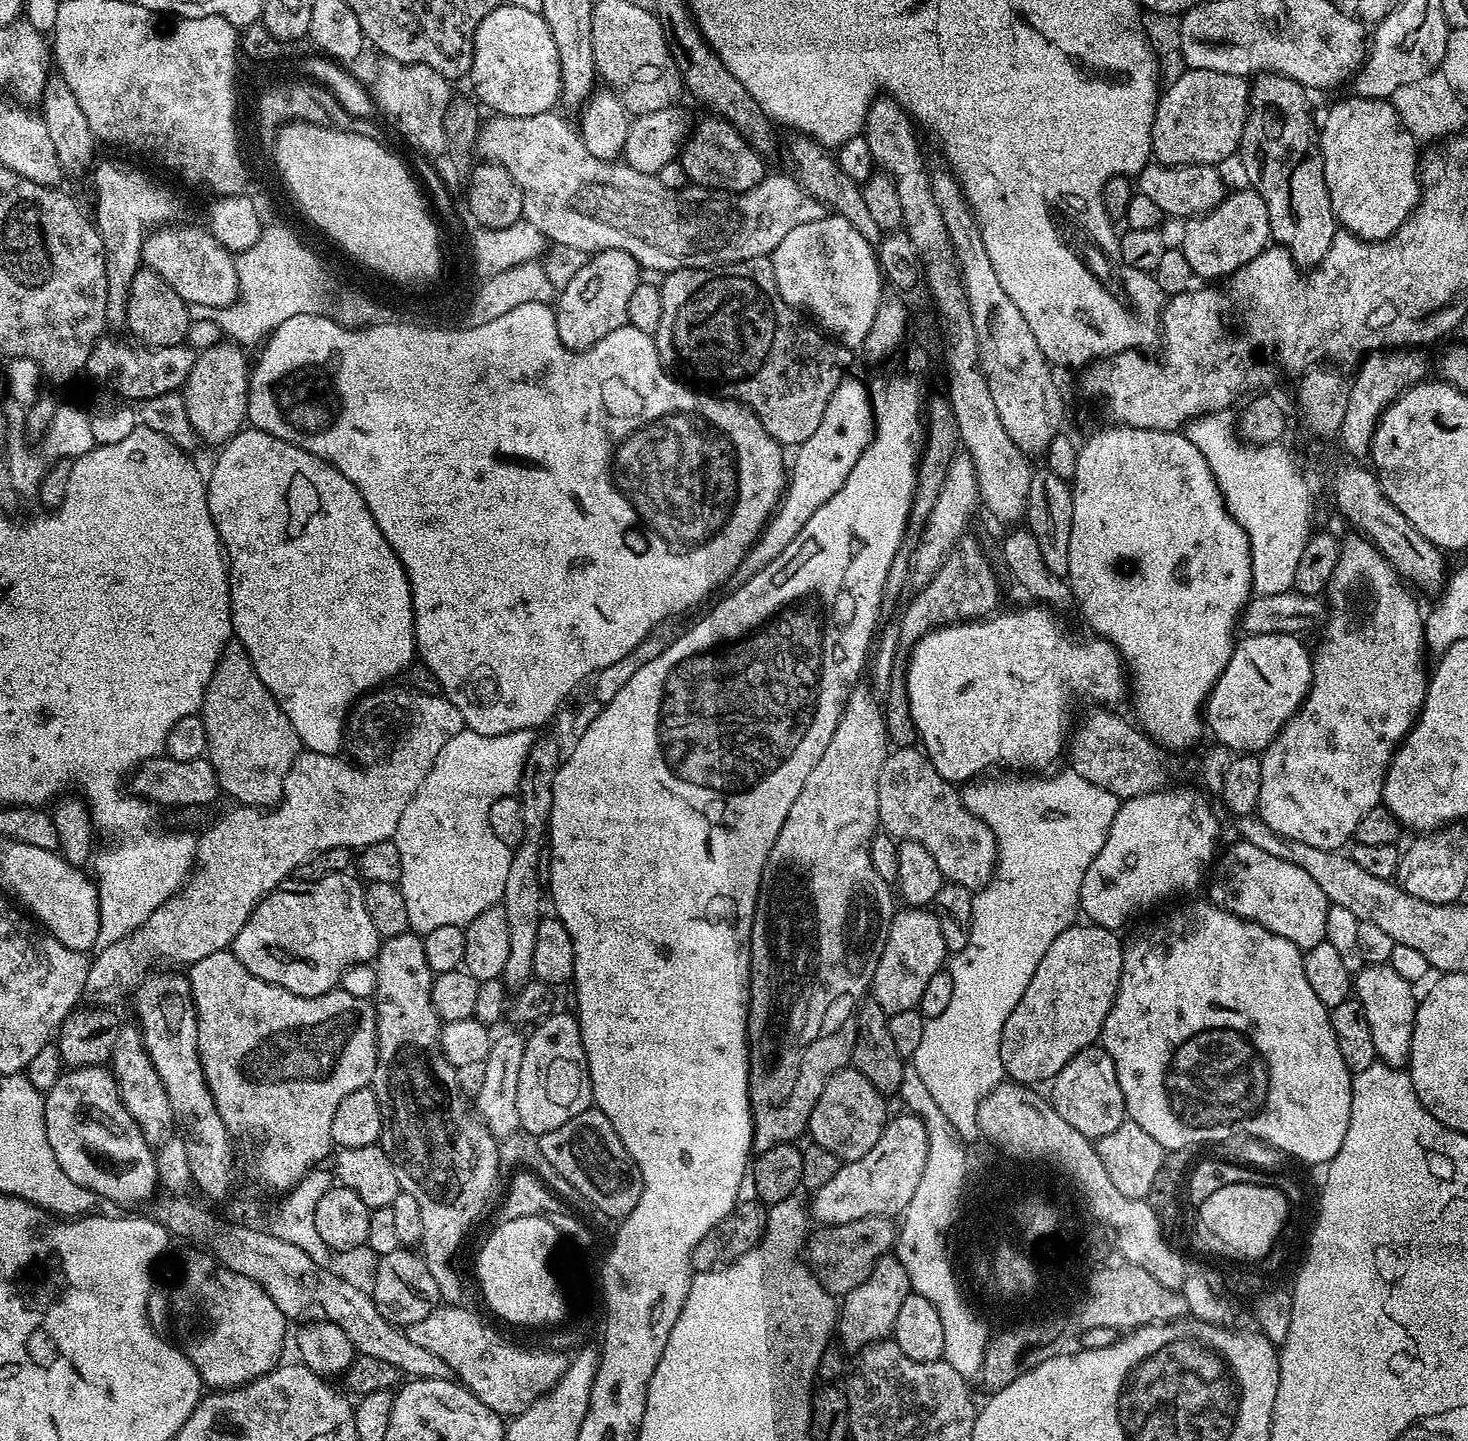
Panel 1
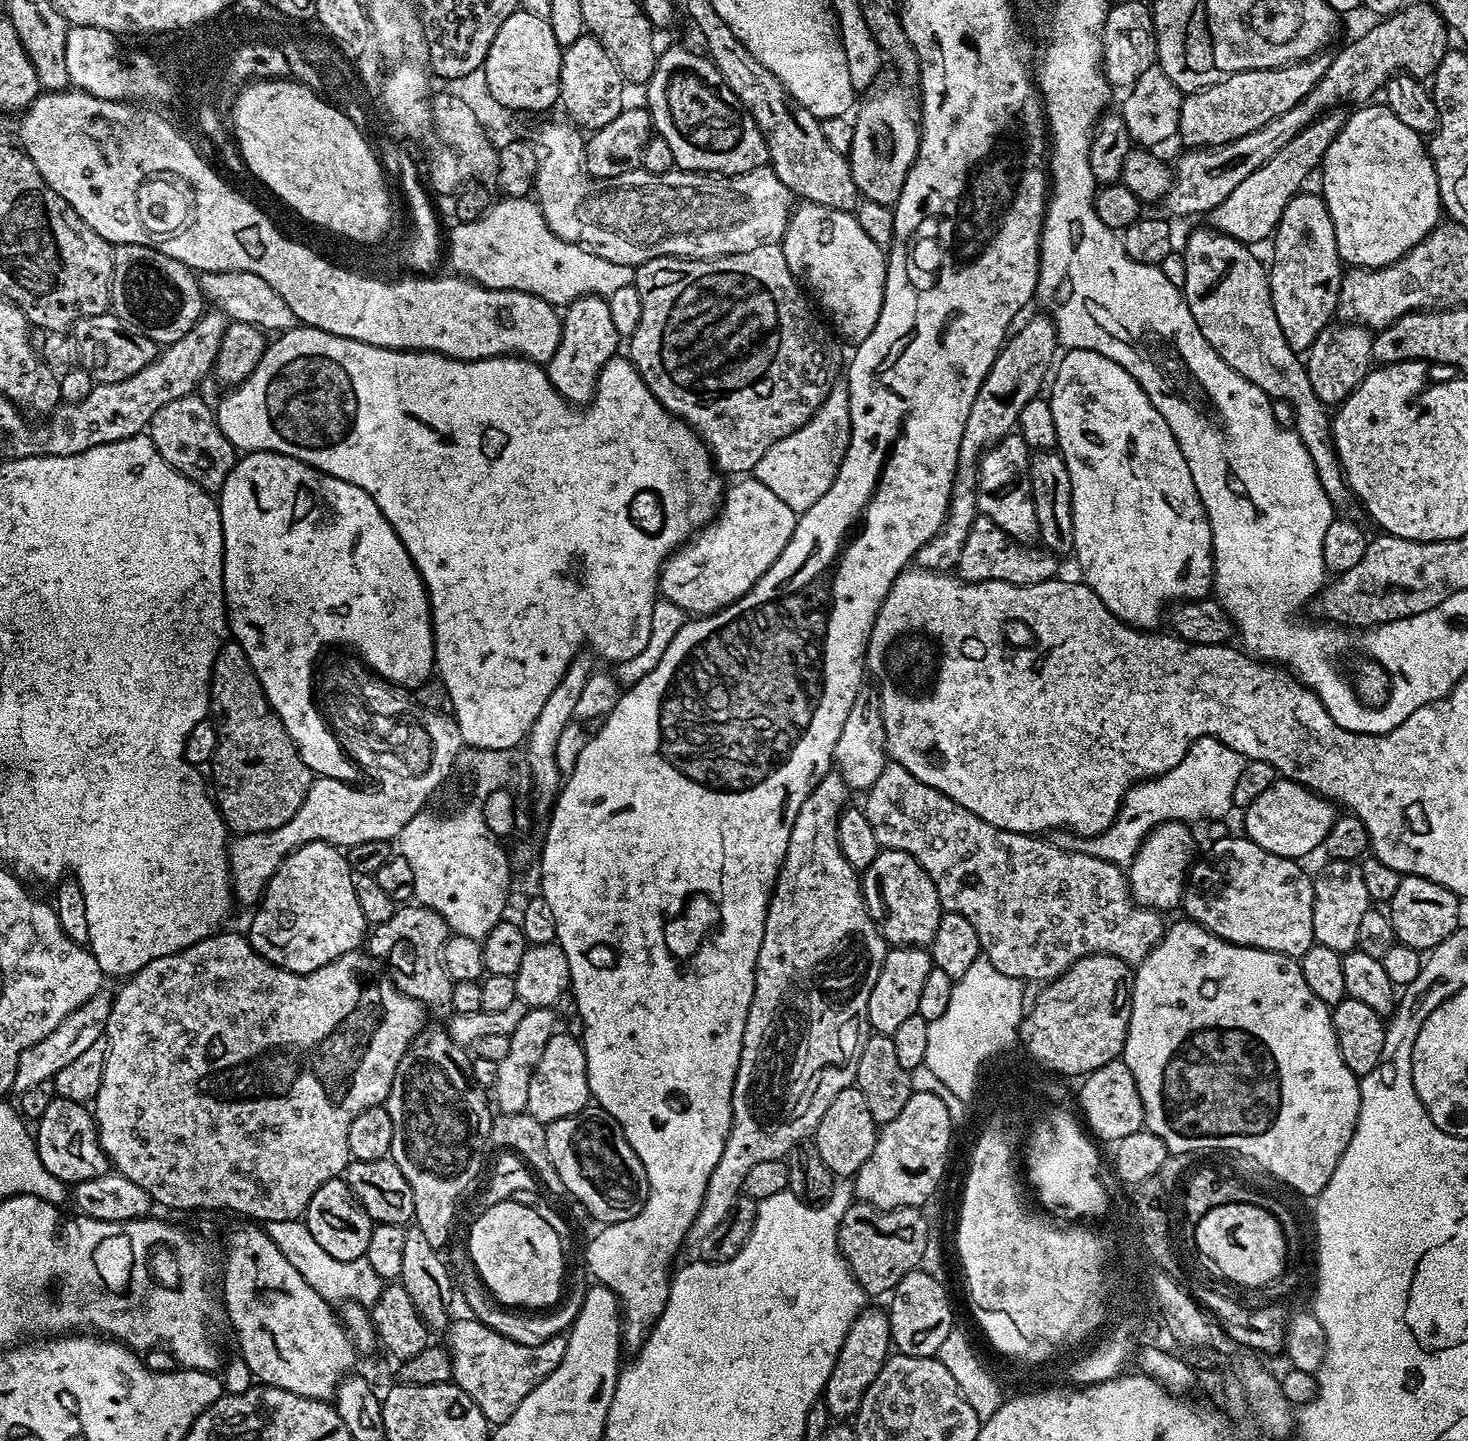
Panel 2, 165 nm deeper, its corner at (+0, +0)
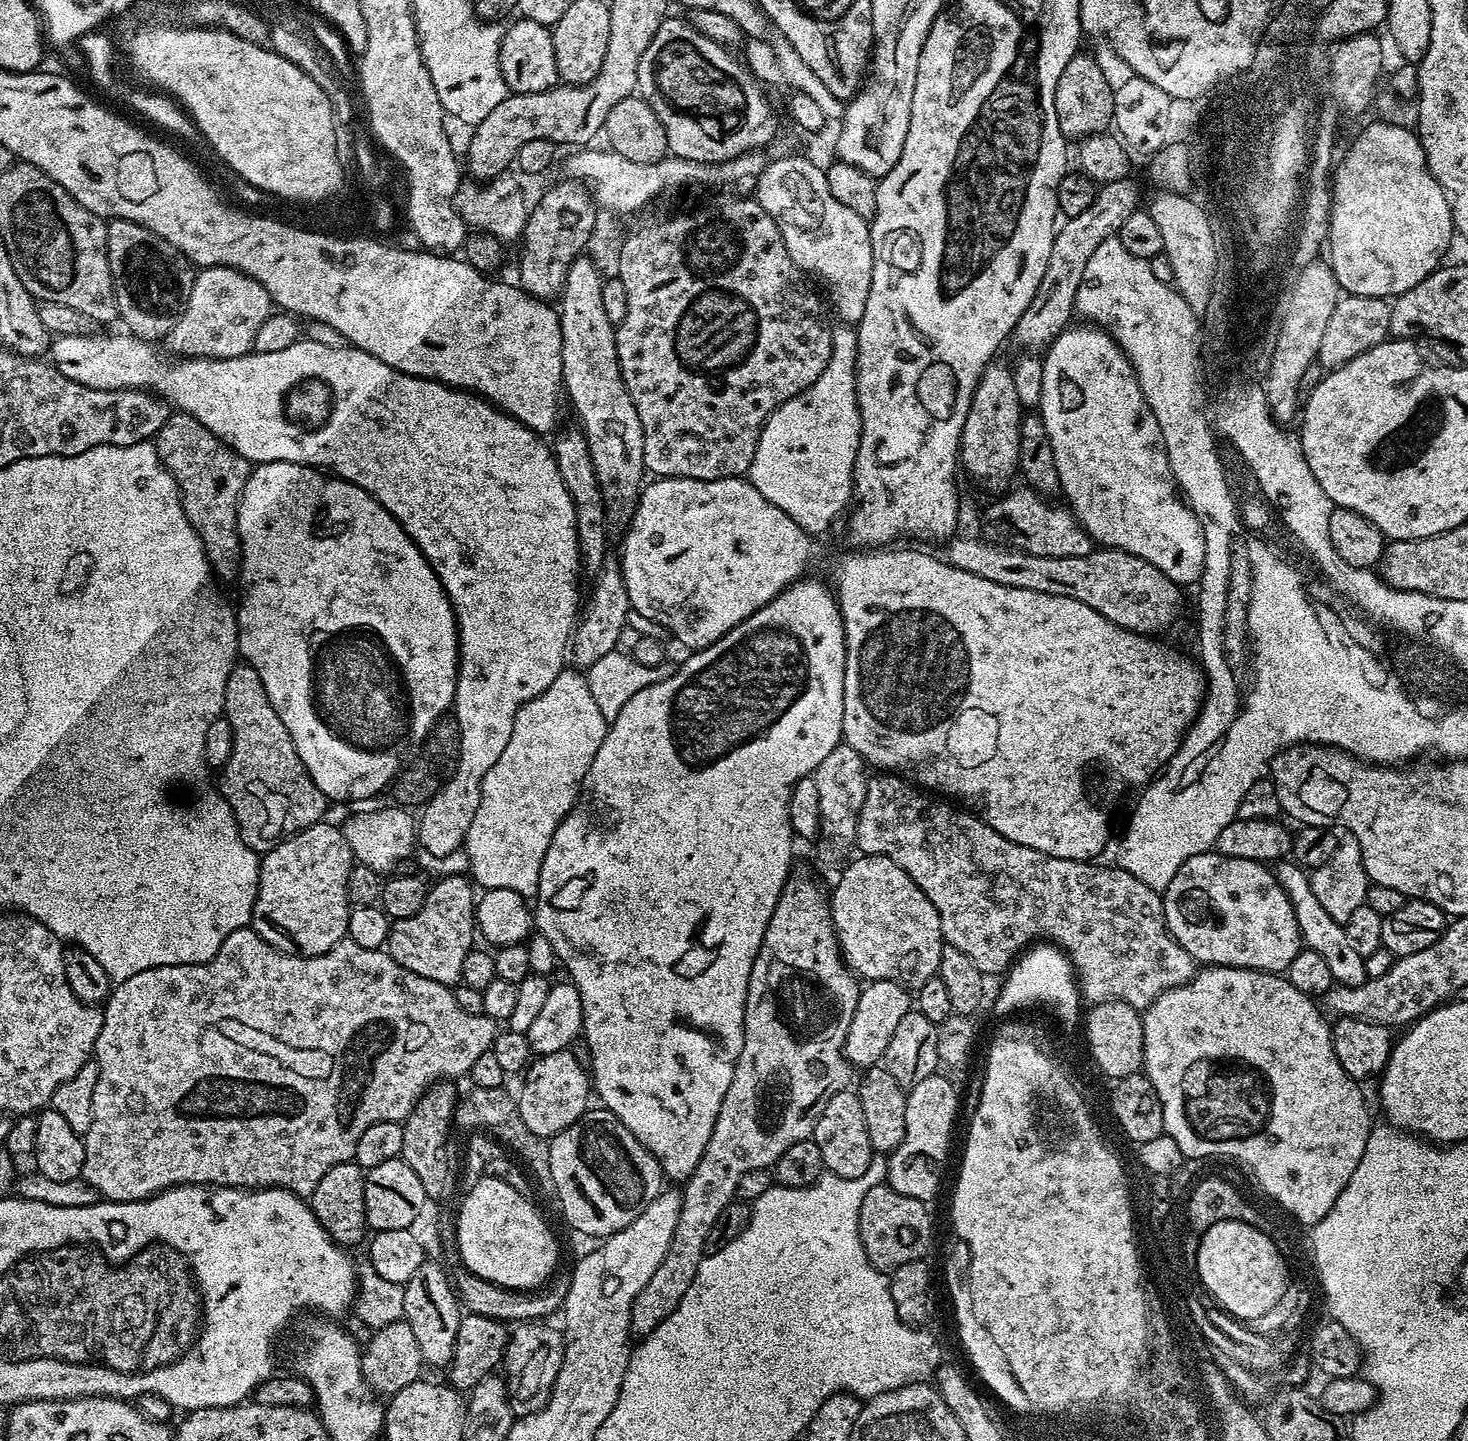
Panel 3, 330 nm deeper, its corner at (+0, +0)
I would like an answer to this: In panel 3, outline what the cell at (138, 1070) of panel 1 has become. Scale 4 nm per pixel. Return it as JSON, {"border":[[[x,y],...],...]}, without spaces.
{"border":[[[252,927],[239,928],[222,942],[218,954],[210,958],[204,964],[175,964],[174,966],[158,966],[150,970],[142,970],[142,974],[134,974],[130,978],[119,981],[109,991],[108,999],[102,1005],[104,1017],[102,1018],[102,1030],[98,1034],[96,1051],[94,1053],[94,1062],[98,1066],[98,1086],[94,1086],[94,1122],[90,1122],[90,1130],[82,1138],[84,1141],[84,1161],[80,1176],[86,1181],[96,1193],[108,1202],[127,1202],[130,1200],[146,1200],[149,1196],[157,1196],[160,1192],[167,1192],[169,1188],[178,1188],[181,1186],[211,1186],[214,1188],[242,1188],[245,1190],[255,1190],[258,1188],[285,1188],[288,1192],[293,1192],[298,1197],[311,1197],[314,1186],[330,1170],[339,1164],[349,1163],[356,1155],[358,1138],[362,1138],[362,1133],[368,1127],[374,1126],[374,1122],[383,1120],[405,1121],[410,1114],[410,1110],[418,1102],[418,1098],[427,1088],[433,1084],[443,1081],[445,1078],[456,1078],[452,1076],[467,1077],[470,1066],[474,1066],[482,1054],[492,1050],[492,1043],[496,1040],[498,1031],[497,1021],[491,1020],[484,1014],[466,1014],[462,1006],[458,1006],[456,993],[449,985],[439,984],[430,978],[422,978],[394,962],[394,958],[388,955],[387,951],[374,948],[363,948],[358,946],[358,942],[350,939],[342,939],[326,954],[317,956],[302,956],[299,954],[289,954],[279,952],[274,946],[267,942],[255,932]]]}

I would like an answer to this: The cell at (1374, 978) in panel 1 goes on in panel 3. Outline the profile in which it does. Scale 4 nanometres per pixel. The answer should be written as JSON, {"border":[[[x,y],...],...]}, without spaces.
{"border":[[[1295,862],[1277,863],[1274,871],[1276,881],[1286,890],[1286,894],[1294,906],[1294,918],[1298,918],[1298,930],[1300,931],[1303,947],[1318,950],[1318,954],[1322,954],[1322,958],[1326,958],[1327,964],[1330,965],[1330,974],[1333,981],[1339,987],[1362,986],[1368,979],[1366,966],[1364,965],[1365,957],[1362,954],[1357,954],[1348,944],[1343,924],[1326,914],[1326,910],[1319,905],[1314,890],[1311,889],[1311,875]]]}

